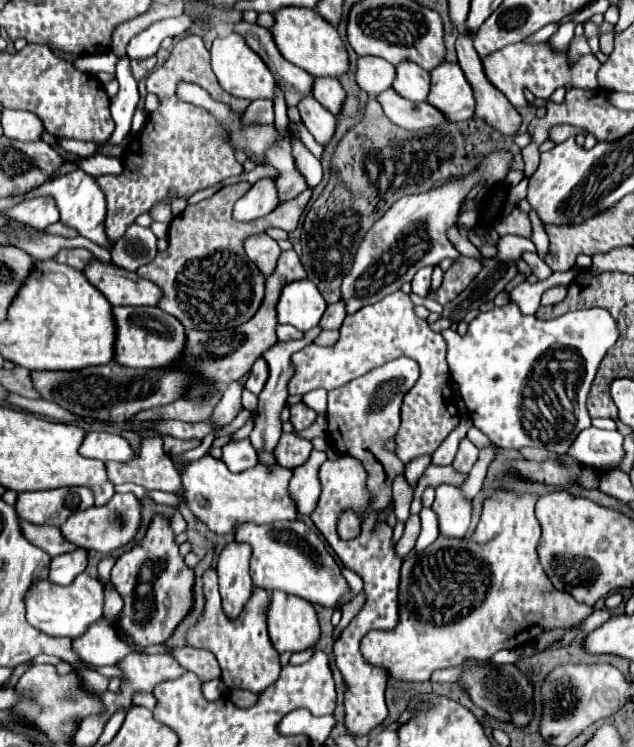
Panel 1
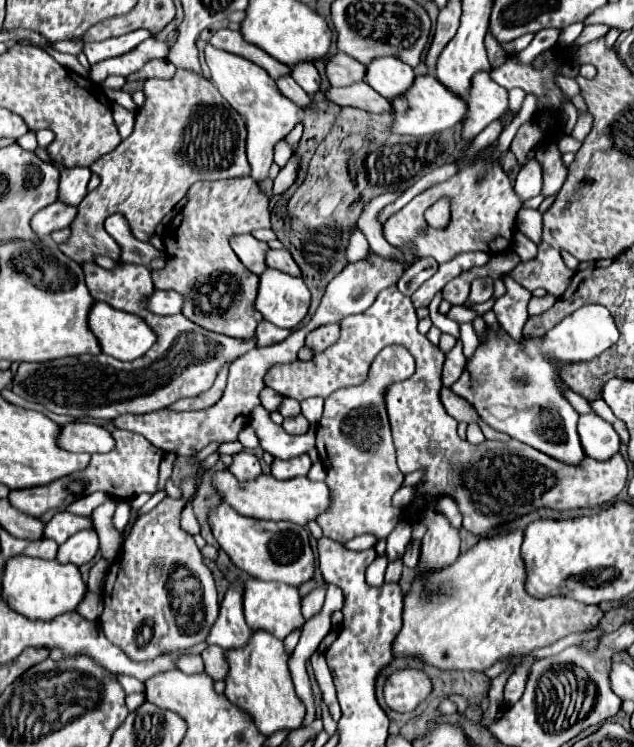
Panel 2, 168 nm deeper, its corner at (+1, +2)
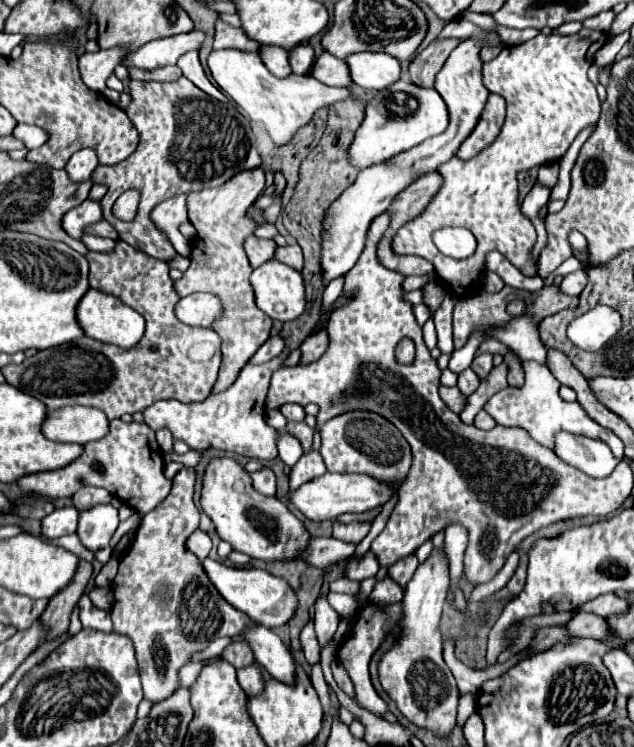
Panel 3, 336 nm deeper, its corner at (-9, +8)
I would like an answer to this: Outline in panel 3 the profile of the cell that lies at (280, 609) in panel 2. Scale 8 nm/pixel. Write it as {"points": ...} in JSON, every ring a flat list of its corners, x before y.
{"points":[[204,558,202,566,206,568,206,574,210,576,210,580,218,588,218,592,226,598,226,602,230,602,240,612,248,614,252,620,264,624,266,628,280,628,296,616,298,596,284,578,278,578,260,568,242,568,242,570,230,568,230,566,224,566,210,558]]}

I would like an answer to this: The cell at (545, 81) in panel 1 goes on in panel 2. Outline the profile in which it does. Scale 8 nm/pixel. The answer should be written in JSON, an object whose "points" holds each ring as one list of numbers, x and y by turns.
{"points":[[488,72,472,78,472,88,466,98,468,114,464,116,462,140,472,142,490,122,498,120,508,108,508,92,490,80]]}

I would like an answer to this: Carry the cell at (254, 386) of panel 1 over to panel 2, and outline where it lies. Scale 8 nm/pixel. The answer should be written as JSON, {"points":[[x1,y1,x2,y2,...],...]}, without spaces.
{"points":[[264,388,262,394,260,394,260,398,262,398,262,406,264,406,268,412,276,412,276,410,280,408,280,404,282,404,282,396,276,394,276,392,270,390,270,388]]}

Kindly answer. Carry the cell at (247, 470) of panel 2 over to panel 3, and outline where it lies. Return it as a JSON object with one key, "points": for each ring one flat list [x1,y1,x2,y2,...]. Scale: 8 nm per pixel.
{"points":[[264,466,258,472,252,472,250,478,256,492,266,494,266,496,276,496,276,474,272,472,272,468]]}

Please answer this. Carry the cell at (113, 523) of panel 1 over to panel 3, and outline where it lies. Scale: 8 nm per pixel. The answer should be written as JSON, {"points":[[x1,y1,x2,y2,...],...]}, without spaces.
{"points":[[56,508,42,520,42,534,50,538,60,538,66,534,76,532,78,524,78,510,76,508]]}

